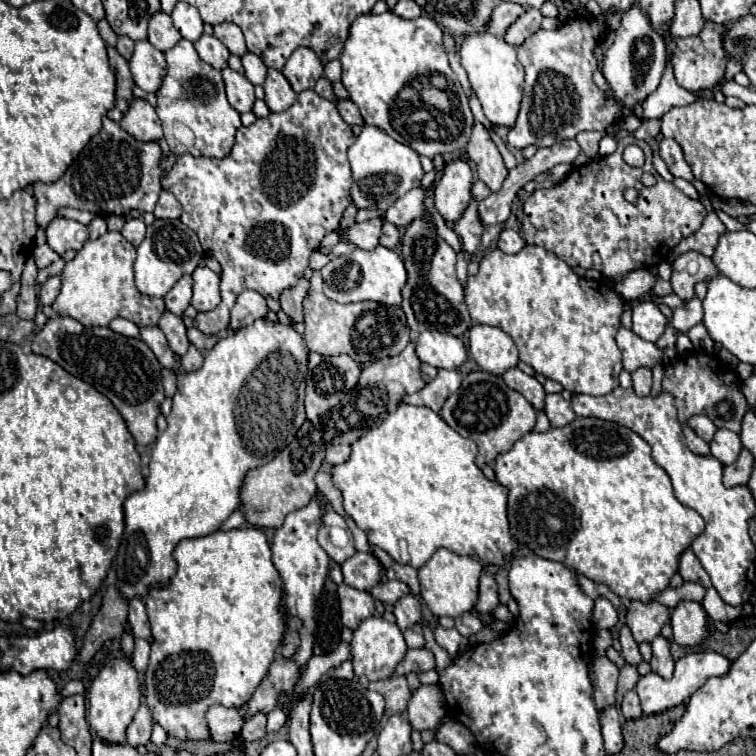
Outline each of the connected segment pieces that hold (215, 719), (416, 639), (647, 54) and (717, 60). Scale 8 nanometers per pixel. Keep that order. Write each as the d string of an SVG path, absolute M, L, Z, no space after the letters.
M217 705L207 711L207 721L213 741L229 741L235 733L241 731L245 713L241 709L225 709Z
M419 625L405 629L405 631L403 631L403 637L405 637L405 643L407 643L409 649L419 649L419 647L423 647L423 643L425 643L425 641L423 641L423 631L419 629Z
M635 3L631 9L627 9L627 13L623 13L621 27L617 29L617 39L605 53L603 75L611 87L609 97L615 99L617 103L625 103L629 109L633 109L635 103L643 103L647 95L657 89L665 63L667 53L663 37L655 33L655 29L651 29L647 15Z
M707 21L699 35L677 39L677 51L671 57L671 61L673 61L673 69L675 69L675 79L681 87L685 87L689 91L699 91L699 89L711 87L723 79L727 57L721 47L721 35L723 35L723 25L715 25L715 23Z

